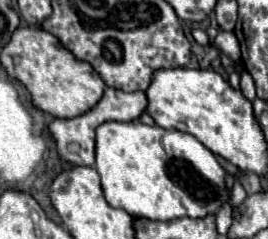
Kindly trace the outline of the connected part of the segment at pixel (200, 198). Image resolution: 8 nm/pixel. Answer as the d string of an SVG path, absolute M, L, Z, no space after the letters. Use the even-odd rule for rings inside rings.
M137 120L133 122L105 122L97 130L95 140L95 170L101 176L101 188L105 200L129 212L133 218L149 220L173 220L173 218L203 218L217 214L223 200L231 200L225 188L225 168L219 164L215 154L207 150L195 136L179 130L165 130L159 126L147 126Z

